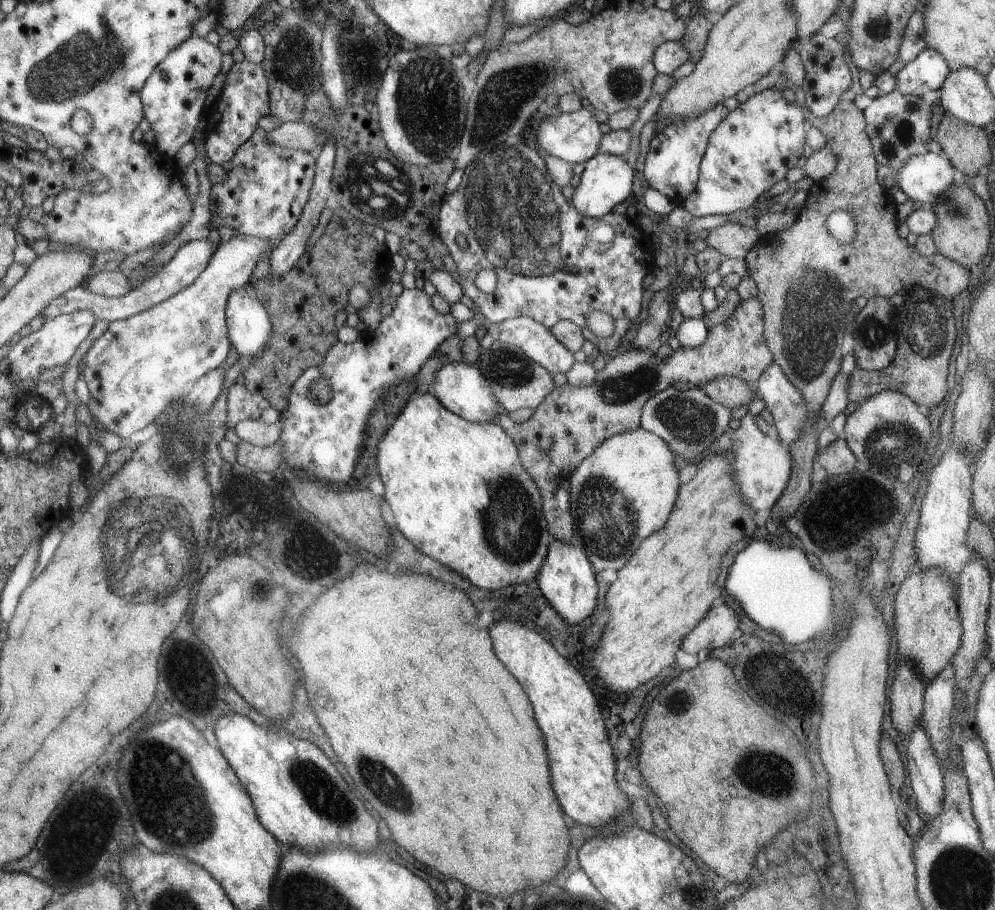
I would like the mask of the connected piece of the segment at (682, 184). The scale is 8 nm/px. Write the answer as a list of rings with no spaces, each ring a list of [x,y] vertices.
[[[723,104],[701,112],[699,116],[685,118],[685,120],[673,120],[668,122],[649,141],[647,153],[643,162],[643,170],[640,177],[648,183],[649,188],[665,194],[673,203],[680,206],[696,188],[699,178],[700,162],[708,146],[709,136],[715,130],[717,124],[728,115],[728,109]]]

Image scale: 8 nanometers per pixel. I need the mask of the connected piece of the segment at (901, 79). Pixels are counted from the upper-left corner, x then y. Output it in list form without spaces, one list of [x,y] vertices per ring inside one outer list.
[[[925,48],[895,74],[894,88],[921,96],[940,89],[949,71],[946,60],[937,50]]]

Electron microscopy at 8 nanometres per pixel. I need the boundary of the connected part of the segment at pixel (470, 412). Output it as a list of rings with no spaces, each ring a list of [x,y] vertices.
[[[465,361],[448,362],[444,364],[436,373],[433,384],[429,387],[432,395],[449,412],[456,413],[457,416],[468,420],[469,422],[479,422],[479,424],[494,423],[500,414],[503,414],[503,409],[500,400],[496,394],[491,394],[490,386],[487,386],[485,378],[481,376],[481,372],[477,370],[477,364],[467,364]]]

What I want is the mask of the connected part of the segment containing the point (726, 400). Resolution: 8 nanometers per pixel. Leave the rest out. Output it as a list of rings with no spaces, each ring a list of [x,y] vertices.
[[[716,376],[709,380],[707,384],[703,384],[700,388],[715,402],[734,408],[739,406],[748,406],[753,396],[754,383],[747,384],[740,378],[732,376]]]

